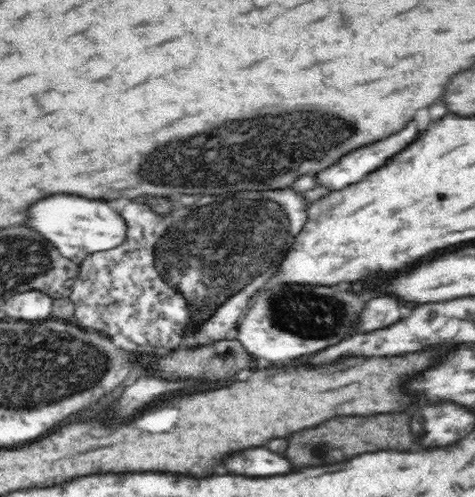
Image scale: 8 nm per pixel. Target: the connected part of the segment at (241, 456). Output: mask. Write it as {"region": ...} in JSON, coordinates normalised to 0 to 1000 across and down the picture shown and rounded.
{"region":[[[522,901],[484,913],[467,930],[472,942],[514,954],[514,958],[568,958],[568,954],[602,954],[611,942],[611,930],[602,922],[560,905],[560,901]]]}

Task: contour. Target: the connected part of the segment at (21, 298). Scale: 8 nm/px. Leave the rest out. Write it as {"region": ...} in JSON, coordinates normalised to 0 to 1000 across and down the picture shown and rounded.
{"region":[[[59,584],[17,600],[8,624],[25,640],[55,640],[55,644],[101,640],[109,636],[112,602],[103,592],[88,592],[80,584]]]}

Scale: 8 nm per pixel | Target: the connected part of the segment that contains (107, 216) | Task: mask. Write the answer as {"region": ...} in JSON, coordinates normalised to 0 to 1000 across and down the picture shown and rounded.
{"region":[[[122,390],[114,398],[97,398],[97,406],[80,406],[80,423],[72,423],[72,439],[63,439],[59,455],[72,455],[72,463],[80,463],[118,499],[126,499],[131,515],[147,519],[164,535],[189,511],[238,503],[267,481],[261,437],[232,419],[227,406],[156,390]]]}

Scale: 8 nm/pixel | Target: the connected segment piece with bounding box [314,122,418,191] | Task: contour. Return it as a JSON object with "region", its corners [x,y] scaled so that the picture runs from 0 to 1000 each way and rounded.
{"region":[[[863,245],[842,266],[817,274],[813,282],[798,282],[733,310],[720,312],[701,332],[665,344],[669,374],[682,374],[697,384],[720,382],[737,368],[758,366],[773,350],[787,346],[798,334],[817,326],[838,304],[859,294],[863,278],[872,278],[876,245]]]}

